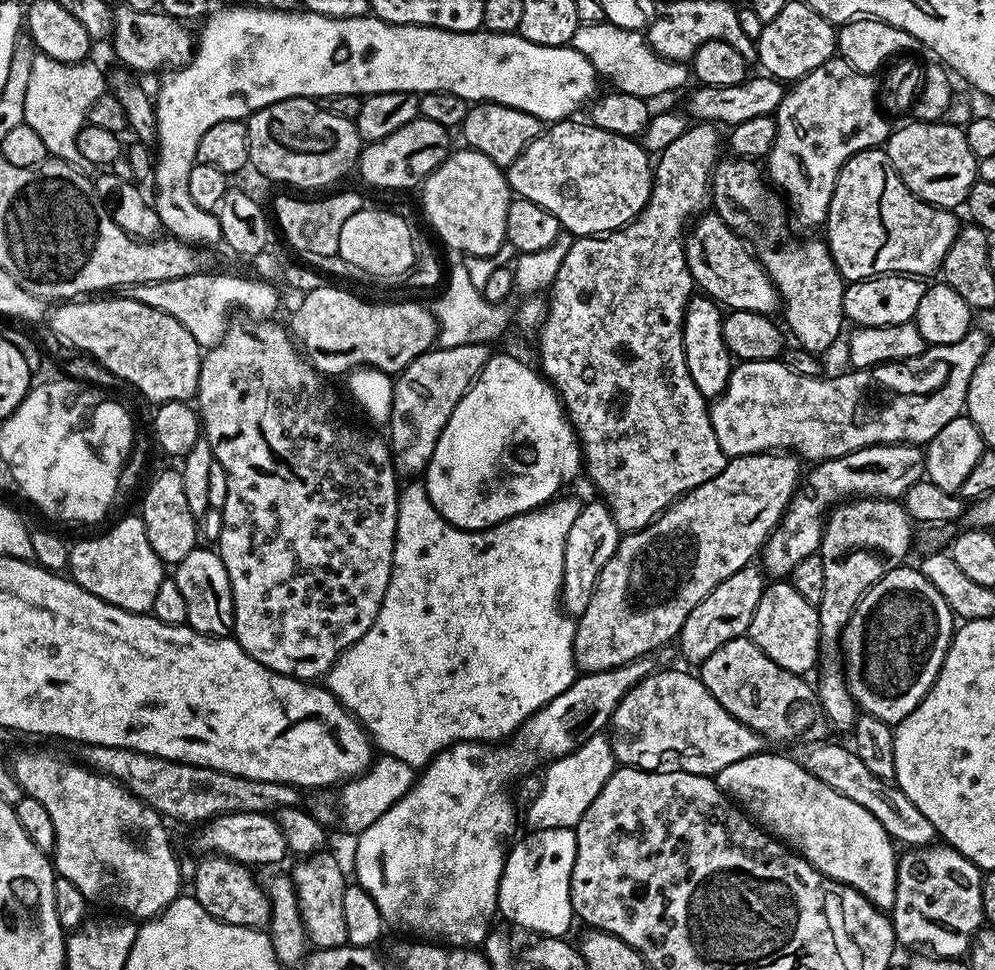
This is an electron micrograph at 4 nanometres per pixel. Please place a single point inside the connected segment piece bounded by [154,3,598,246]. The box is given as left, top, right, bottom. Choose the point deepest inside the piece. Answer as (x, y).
(247, 58)

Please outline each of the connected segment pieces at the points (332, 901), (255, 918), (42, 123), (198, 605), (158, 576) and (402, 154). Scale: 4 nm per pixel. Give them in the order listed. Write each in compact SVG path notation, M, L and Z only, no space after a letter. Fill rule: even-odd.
M328 850L314 852L295 862L297 864L293 866L292 872L290 871L290 879L311 947L340 948L348 943L348 939L346 921L342 919L342 894L346 887L346 879L344 880L344 872L340 869L339 862L328 853Z
M208 854L192 876L191 891L196 901L214 918L234 926L263 929L272 919L272 904L263 883L256 884L253 869L228 856Z
M37 55L30 66L30 78L26 82L26 110L24 111L24 123L30 126L30 130L38 130L45 144L49 157L53 160L61 160L78 169L85 167L84 159L80 153L80 147L76 141L88 119L90 106L99 96L105 95L106 76L96 64L85 62L82 64L67 64L66 62L54 62L54 58Z
M198 546L194 550L190 550L190 554L186 554L186 558L182 558L182 562L175 565L174 579L186 602L187 627L194 629L195 632L201 632L204 636L228 638L234 632L234 598L230 578L226 574L226 566L222 562L219 551L212 549L211 552L210 549L204 547L208 546Z
M139 515L118 521L101 536L73 543L68 553L67 571L71 579L90 594L137 614L151 613L154 598L158 598L158 586L162 586L166 578L166 565L158 558L158 554L154 554L154 546L150 546L150 538Z
M423 118L406 122L406 126L394 130L387 138L361 147L358 173L372 188L419 189L427 176L453 151L454 144L448 136L451 136L449 129L438 126L438 122Z

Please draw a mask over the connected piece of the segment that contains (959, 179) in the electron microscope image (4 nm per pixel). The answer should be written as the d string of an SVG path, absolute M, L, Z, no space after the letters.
M913 119L912 124L893 127L886 141L886 151L902 182L918 198L939 208L959 209L967 201L970 186L978 179L977 158L966 142L964 128L947 122Z

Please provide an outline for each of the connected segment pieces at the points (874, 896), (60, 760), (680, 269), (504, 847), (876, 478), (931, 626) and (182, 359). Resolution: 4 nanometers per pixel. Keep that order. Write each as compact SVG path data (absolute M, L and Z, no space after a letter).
M771 750L759 752L750 758L742 758L742 762L730 762L730 766L716 773L714 779L717 786L765 832L799 852L826 878L858 890L881 910L891 909L896 893L898 848L892 837L886 834L882 822L878 822L878 818L874 818L870 810L862 810L858 802L850 802L850 798L830 790L830 786L814 778L814 774L807 772L791 755L779 756Z
M20 752L16 761L11 761L10 764L16 781L20 784L21 793L30 798L38 798L38 802L46 806L50 819L54 821L55 871L74 882L74 886L82 890L85 900L93 905L105 904L108 907L105 909L115 910L132 918L140 916L141 921L159 916L163 908L182 892L180 864L176 861L172 840L164 829L165 821L159 812L143 804L133 792L127 792L116 780L103 776L101 772L93 772L88 765L72 760L67 760L56 752Z
M689 130L682 134L682 138L678 138L678 142L670 142L670 146L666 146L666 150L662 150L654 160L654 175L652 178L652 197L648 199L648 205L640 213L635 216L625 228L619 228L613 232L605 232L603 236L581 236L573 239L570 250L566 250L566 258L562 258L562 266L558 266L558 274L554 278L550 289L550 295L547 297L548 314L543 324L538 329L538 336L540 336L540 364L538 363L539 371L542 373L545 380L552 385L560 394L560 402L564 406L564 411L568 417L568 420L572 423L573 428L576 429L576 439L580 441L582 449L582 464L586 469L586 476L596 483L596 488L599 495L602 497L605 504L612 511L612 517L614 522L618 526L618 530L622 534L630 532L637 532L642 530L648 524L652 523L665 508L668 508L674 501L679 500L690 490L694 490L698 486L702 486L702 482L710 482L710 478L714 478L718 474L722 474L726 463L726 457L722 446L718 446L718 438L714 434L714 426L712 425L712 414L710 411L709 401L704 399L703 394L698 390L698 386L694 386L694 378L690 378L690 370L686 370L686 354L684 353L684 347L682 346L682 326L684 325L684 311L688 308L688 302L694 295L694 285L692 282L692 275L688 269L688 263L686 262L686 254L684 253L684 238L685 235L693 223L694 218L699 217L701 213L709 207L712 198L712 171L715 170L718 161L721 159L722 153L720 153L720 144L722 148L722 136L719 136L716 132L695 132L695 130Z
M645 658L610 670L577 675L576 681L562 690L558 698L539 708L503 742L463 740L461 744L443 748L428 763L428 767L415 777L409 791L355 837L355 883L363 886L370 898L378 902L378 910L384 921L391 927L393 924L396 928L405 928L416 935L413 937L428 942L443 941L448 946L483 945L484 935L498 912L496 899L500 893L504 858L508 855L512 831L516 828L516 804L508 793L508 787L527 772L534 771L536 767L539 769L545 762L559 760L561 756L568 756L577 748L585 747L591 736L598 735L603 728L605 731L618 702L622 702L624 695L635 684L652 675L652 662Z
M875 444L866 446L857 452L851 452L845 456L839 456L833 460L821 460L815 465L812 473L803 477L802 483L792 495L792 500L784 509L784 517L780 524L773 530L768 541L762 549L762 568L769 577L791 577L794 566L802 562L802 558L810 558L817 555L820 543L824 537L824 522L830 509L849 498L871 498L874 500L900 500L919 480L925 479L924 471L924 448L919 444Z
M919 567L890 570L858 602L842 637L842 667L857 709L890 725L905 720L934 686L942 670L954 631L954 617L946 598L920 573Z
M77 298L71 302L60 302L51 309L52 332L60 340L73 344L80 352L89 352L104 368L109 368L120 380L133 384L148 400L163 402L166 400L191 401L200 389L200 361L202 349L194 338L190 338L190 330L182 326L170 314L162 314L162 310L154 310L154 306L146 306L142 302L134 302L117 298Z

